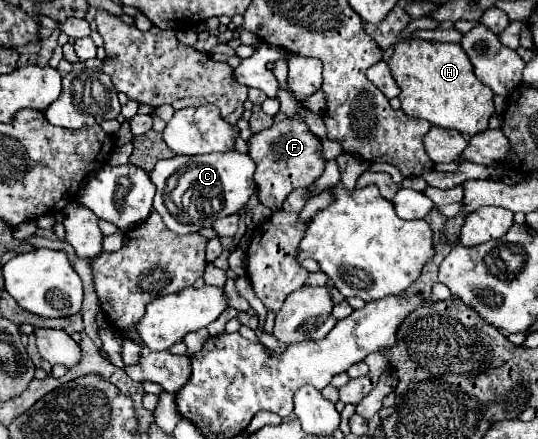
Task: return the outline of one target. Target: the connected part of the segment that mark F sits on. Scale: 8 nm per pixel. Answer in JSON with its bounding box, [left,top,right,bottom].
[248,113,324,209]

